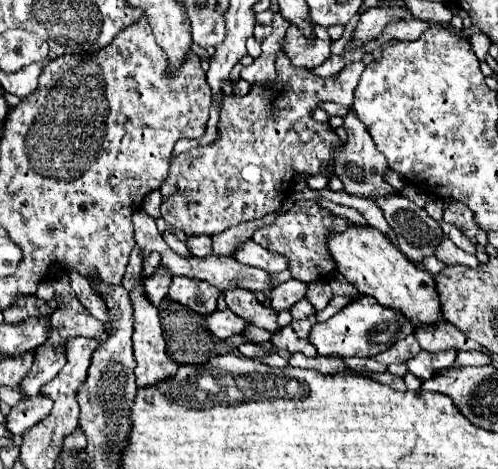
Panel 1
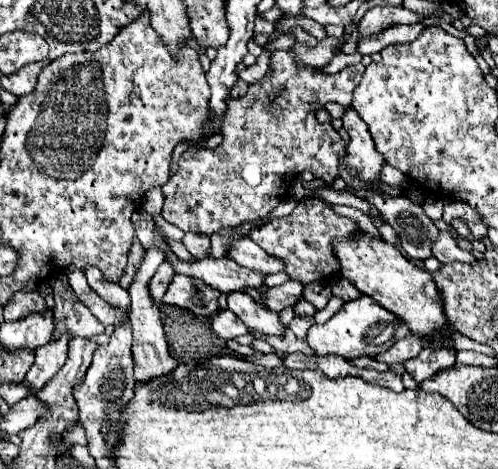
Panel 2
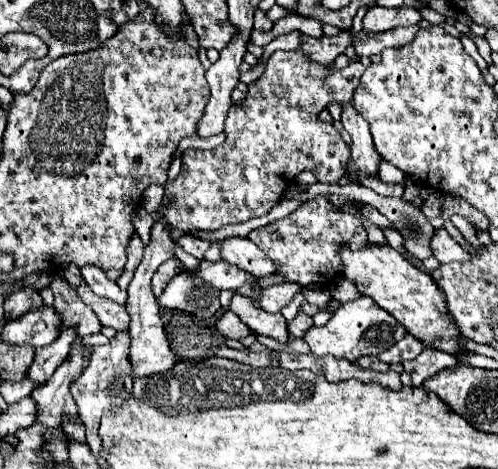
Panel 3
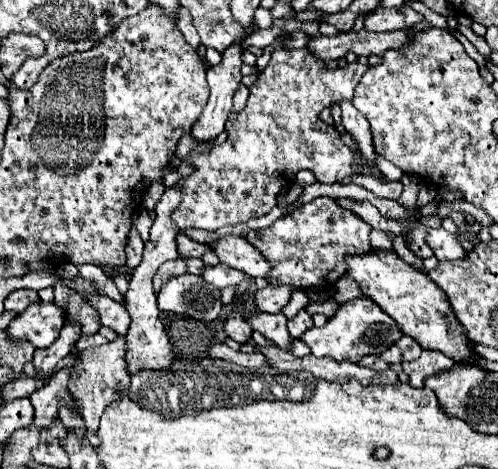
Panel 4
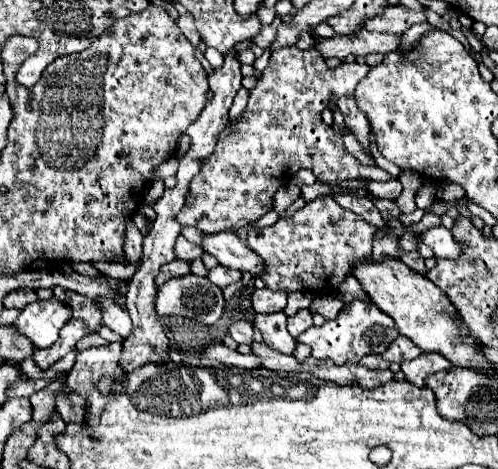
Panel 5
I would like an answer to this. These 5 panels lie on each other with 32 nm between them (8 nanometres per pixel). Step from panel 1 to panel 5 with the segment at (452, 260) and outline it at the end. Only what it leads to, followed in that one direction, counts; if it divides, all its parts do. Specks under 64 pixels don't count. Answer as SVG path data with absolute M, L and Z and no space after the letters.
M436 226L424 232L424 244L428 244L434 250L436 258L456 258L460 256L460 244L456 244L450 230Z

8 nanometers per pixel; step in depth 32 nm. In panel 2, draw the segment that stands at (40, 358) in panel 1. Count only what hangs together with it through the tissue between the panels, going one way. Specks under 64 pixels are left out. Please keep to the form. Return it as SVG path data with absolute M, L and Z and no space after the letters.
M62 336L60 340L46 344L44 348L36 348L36 352L34 352L36 362L32 364L30 372L26 374L26 378L22 382L30 394L36 394L64 366L66 352L68 352L68 340L70 340L70 336Z

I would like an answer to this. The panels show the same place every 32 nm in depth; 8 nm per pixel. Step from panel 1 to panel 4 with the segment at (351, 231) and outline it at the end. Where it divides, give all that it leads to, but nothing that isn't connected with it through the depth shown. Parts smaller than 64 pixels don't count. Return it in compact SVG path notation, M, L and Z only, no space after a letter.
M370 248L358 256L346 256L346 264L346 274L356 280L362 294L372 298L386 314L390 314L402 332L412 336L422 348L438 350L456 362L468 362L474 356L474 352L468 348L470 340L456 322L444 292L430 280L430 276L404 262L394 250Z

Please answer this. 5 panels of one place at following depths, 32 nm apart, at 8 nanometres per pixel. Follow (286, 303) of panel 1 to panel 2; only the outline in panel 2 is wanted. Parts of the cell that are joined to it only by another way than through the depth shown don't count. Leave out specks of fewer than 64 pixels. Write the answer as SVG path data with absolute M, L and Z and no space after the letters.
M288 280L282 286L276 288L268 288L264 294L264 306L274 310L274 312L282 312L288 306L294 306L304 292L304 284L296 282L296 280Z

